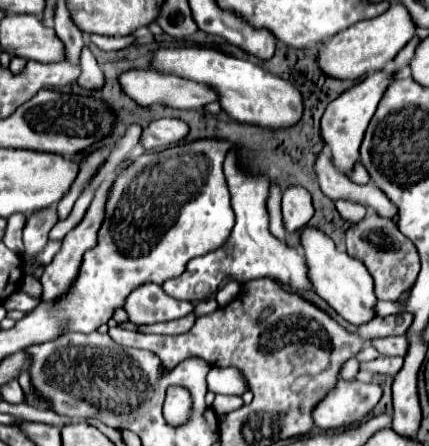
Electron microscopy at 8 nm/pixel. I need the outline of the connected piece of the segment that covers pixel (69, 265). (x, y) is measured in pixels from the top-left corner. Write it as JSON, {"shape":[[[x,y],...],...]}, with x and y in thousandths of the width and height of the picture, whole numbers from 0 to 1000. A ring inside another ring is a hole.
{"shape":[[[242,404],[242,408],[228,417],[228,426],[224,426],[224,435],[219,435],[219,448],[214,448],[200,484],[191,489],[191,498],[186,498],[172,516],[163,516],[163,520],[154,525],[140,565],[126,574],[126,583],[121,583],[112,596],[103,596],[98,619],[93,619],[93,632],[98,632],[98,646],[103,646],[98,673],[131,673],[131,668],[140,668],[140,664],[159,650],[159,641],[168,641],[168,623],[177,623],[177,614],[182,614],[182,605],[186,605],[186,578],[196,574],[196,565],[210,561],[214,552],[224,552],[224,525],[228,525],[233,498],[242,493],[242,444],[252,439],[252,413],[256,413],[256,408]]]}

